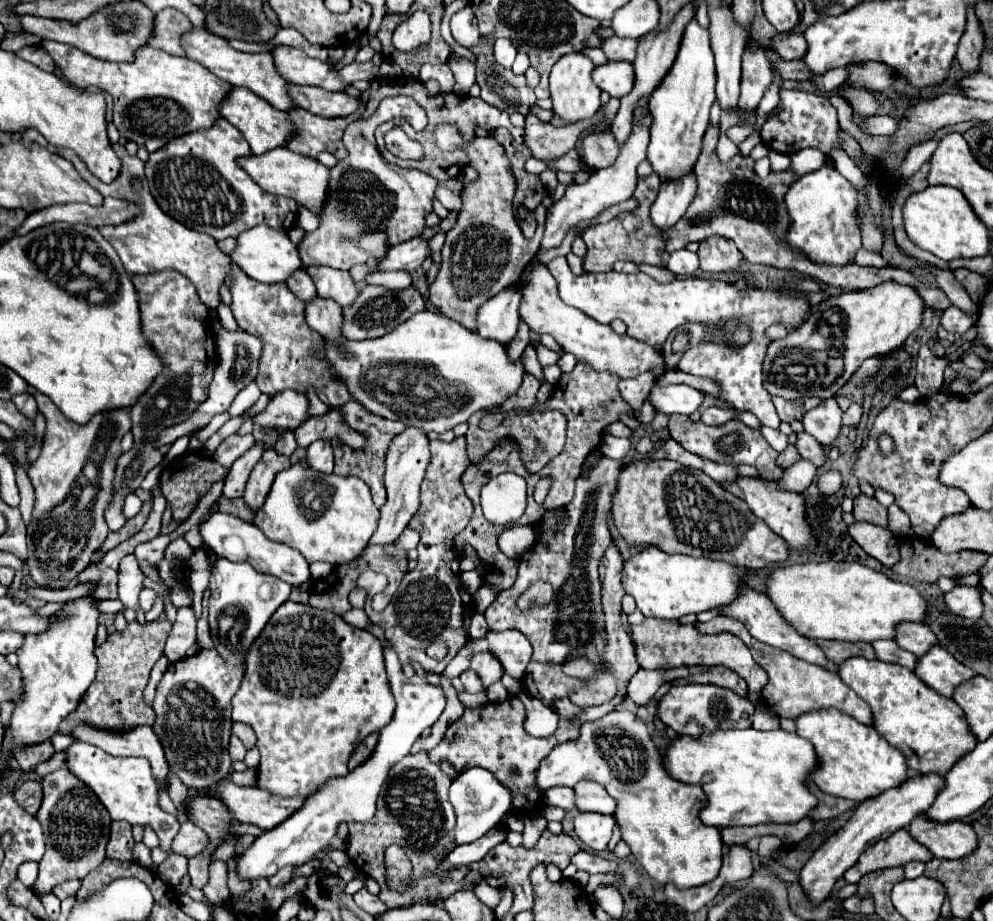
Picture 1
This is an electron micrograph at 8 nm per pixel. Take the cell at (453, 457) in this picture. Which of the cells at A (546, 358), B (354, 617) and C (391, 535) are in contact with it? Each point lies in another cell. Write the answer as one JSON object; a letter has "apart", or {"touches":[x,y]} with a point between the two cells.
{"A":"apart","B":{"touches":[368,616]},"C":{"touches":[421,482]}}

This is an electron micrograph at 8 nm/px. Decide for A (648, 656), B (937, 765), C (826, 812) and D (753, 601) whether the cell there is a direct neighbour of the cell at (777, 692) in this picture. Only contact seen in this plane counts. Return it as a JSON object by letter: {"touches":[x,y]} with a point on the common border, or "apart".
{"A":{"touches":[748,649]},"B":{"touches":[857,696]},"C":"apart","D":{"touches":[790,654]}}

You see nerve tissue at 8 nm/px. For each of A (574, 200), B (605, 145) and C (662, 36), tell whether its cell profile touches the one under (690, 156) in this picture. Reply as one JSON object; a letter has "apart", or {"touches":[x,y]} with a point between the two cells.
{"A":{"touches":[650,133]},"B":"apart","C":{"touches":[676,56]}}

